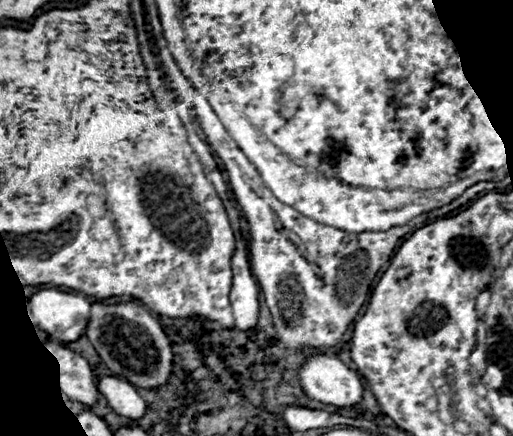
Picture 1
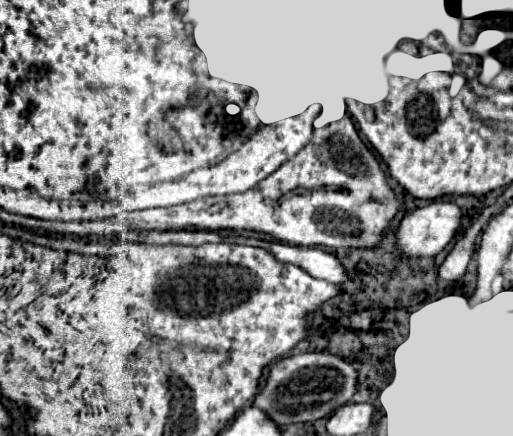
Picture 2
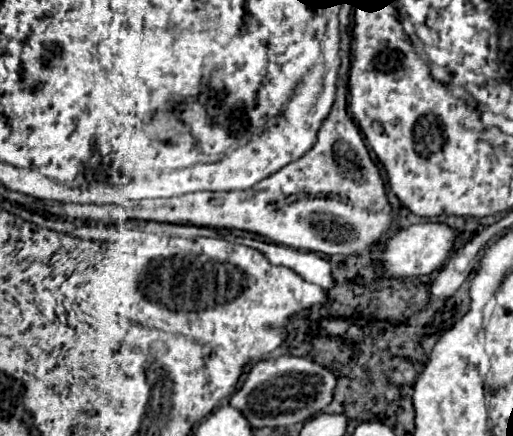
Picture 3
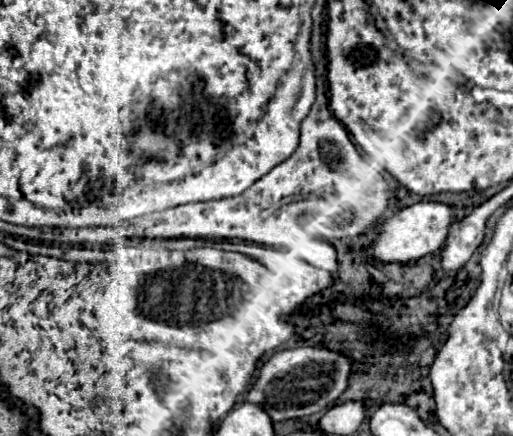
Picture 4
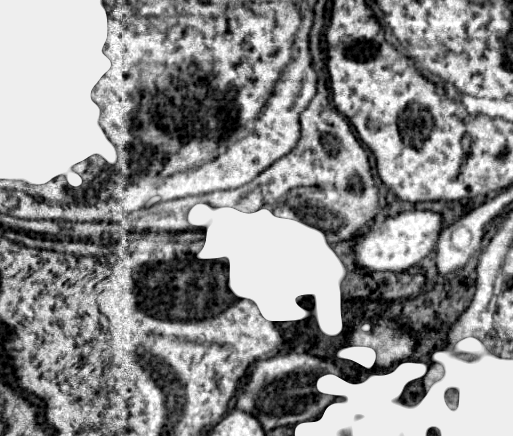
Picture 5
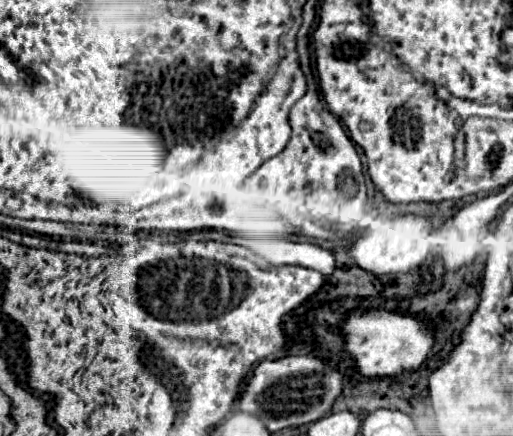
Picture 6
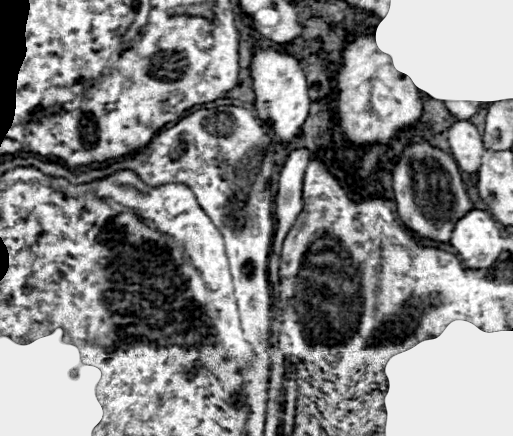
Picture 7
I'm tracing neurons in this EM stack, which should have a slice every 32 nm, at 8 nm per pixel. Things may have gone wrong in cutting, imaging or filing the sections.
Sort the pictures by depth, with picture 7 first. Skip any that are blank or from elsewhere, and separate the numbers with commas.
7, 6, 5, 4, 3, 2, 1

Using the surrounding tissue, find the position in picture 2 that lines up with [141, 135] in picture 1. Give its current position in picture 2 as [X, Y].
[130, 284]

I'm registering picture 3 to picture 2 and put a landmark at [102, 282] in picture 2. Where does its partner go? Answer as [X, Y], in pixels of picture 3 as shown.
[96, 266]

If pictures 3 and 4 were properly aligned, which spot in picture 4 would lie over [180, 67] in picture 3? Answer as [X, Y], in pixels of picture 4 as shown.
[160, 81]

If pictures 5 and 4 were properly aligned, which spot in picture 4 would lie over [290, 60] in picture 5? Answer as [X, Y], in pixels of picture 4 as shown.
[285, 66]

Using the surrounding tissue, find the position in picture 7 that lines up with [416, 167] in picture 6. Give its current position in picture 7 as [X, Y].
[202, 53]

